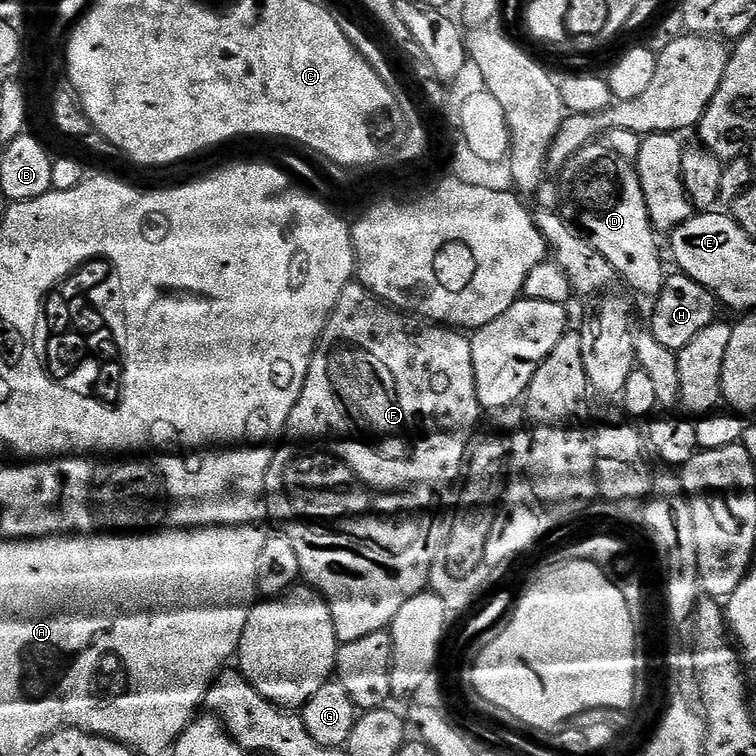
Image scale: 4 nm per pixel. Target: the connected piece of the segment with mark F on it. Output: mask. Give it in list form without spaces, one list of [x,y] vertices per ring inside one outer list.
[[[359,282],[345,286],[316,344],[306,382],[302,386],[302,394],[294,410],[290,410],[286,439],[273,451],[270,470],[264,483],[267,519],[273,520],[280,527],[277,529],[286,538],[290,538],[291,544],[294,545],[303,583],[307,587],[315,588],[330,606],[330,614],[334,618],[334,634],[340,644],[358,642],[358,638],[366,638],[366,634],[385,631],[391,625],[394,614],[402,610],[402,605],[410,602],[414,594],[429,587],[432,563],[444,540],[444,525],[450,512],[454,485],[459,481],[461,471],[465,467],[466,453],[473,439],[472,431],[475,430],[476,419],[480,415],[482,409],[474,386],[472,341],[463,331],[425,322],[415,315],[394,308],[377,298],[369,288]]]

